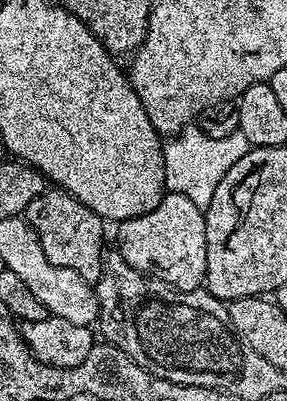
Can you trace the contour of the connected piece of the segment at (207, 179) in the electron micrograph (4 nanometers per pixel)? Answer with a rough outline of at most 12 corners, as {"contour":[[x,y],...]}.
{"contour":[[196,124],[165,152],[169,193],[203,212],[250,149],[236,132],[215,140]]}

